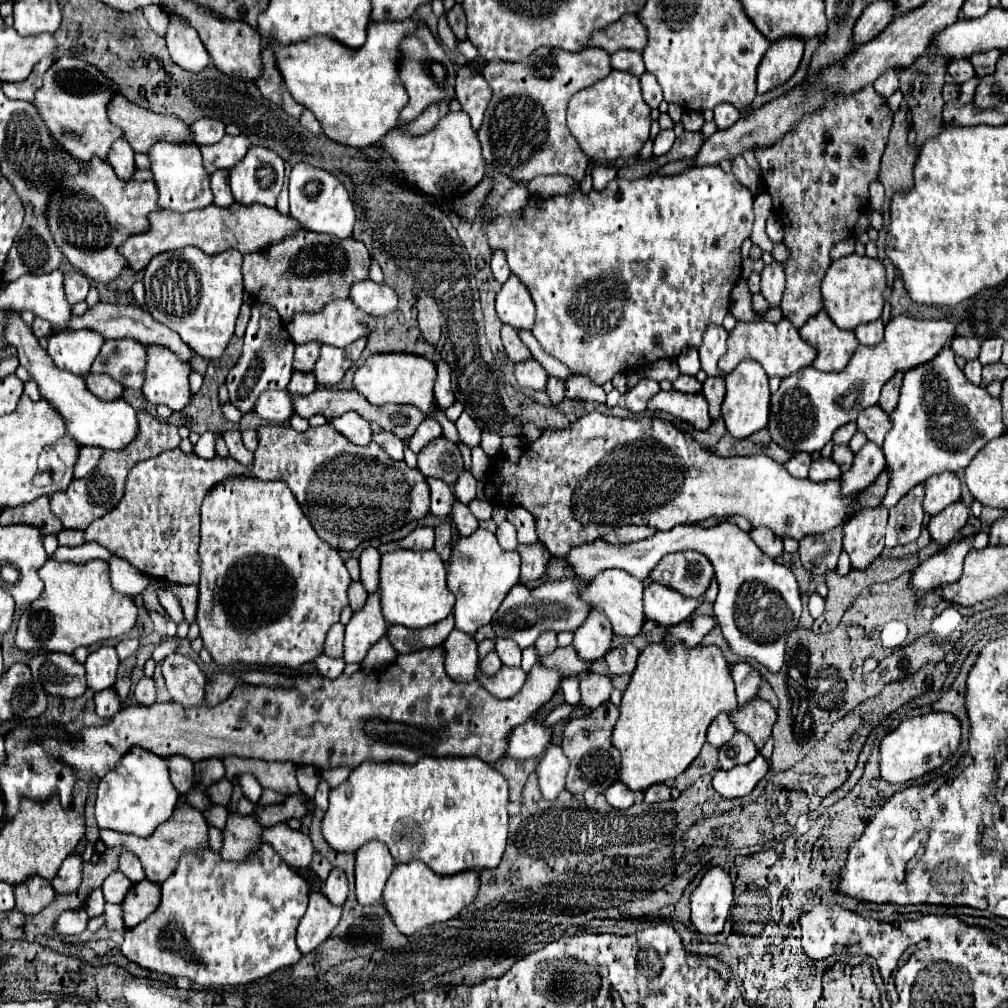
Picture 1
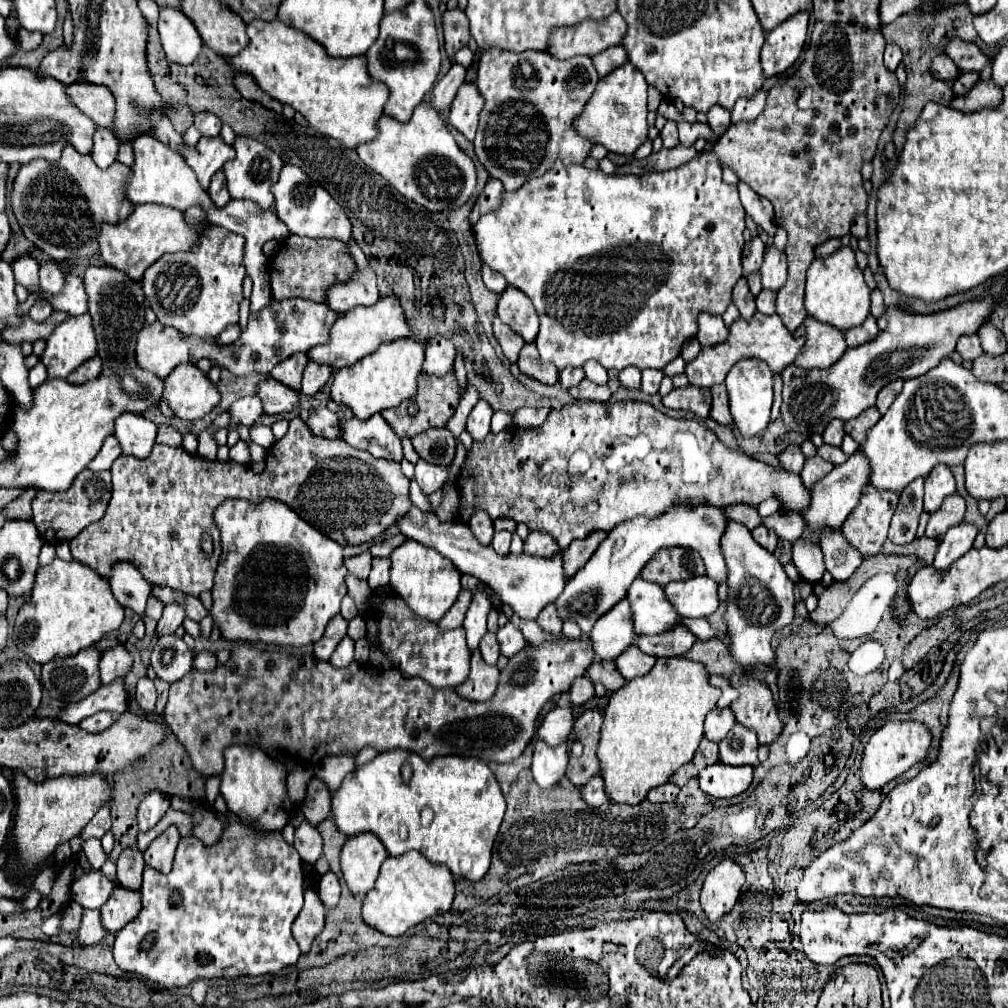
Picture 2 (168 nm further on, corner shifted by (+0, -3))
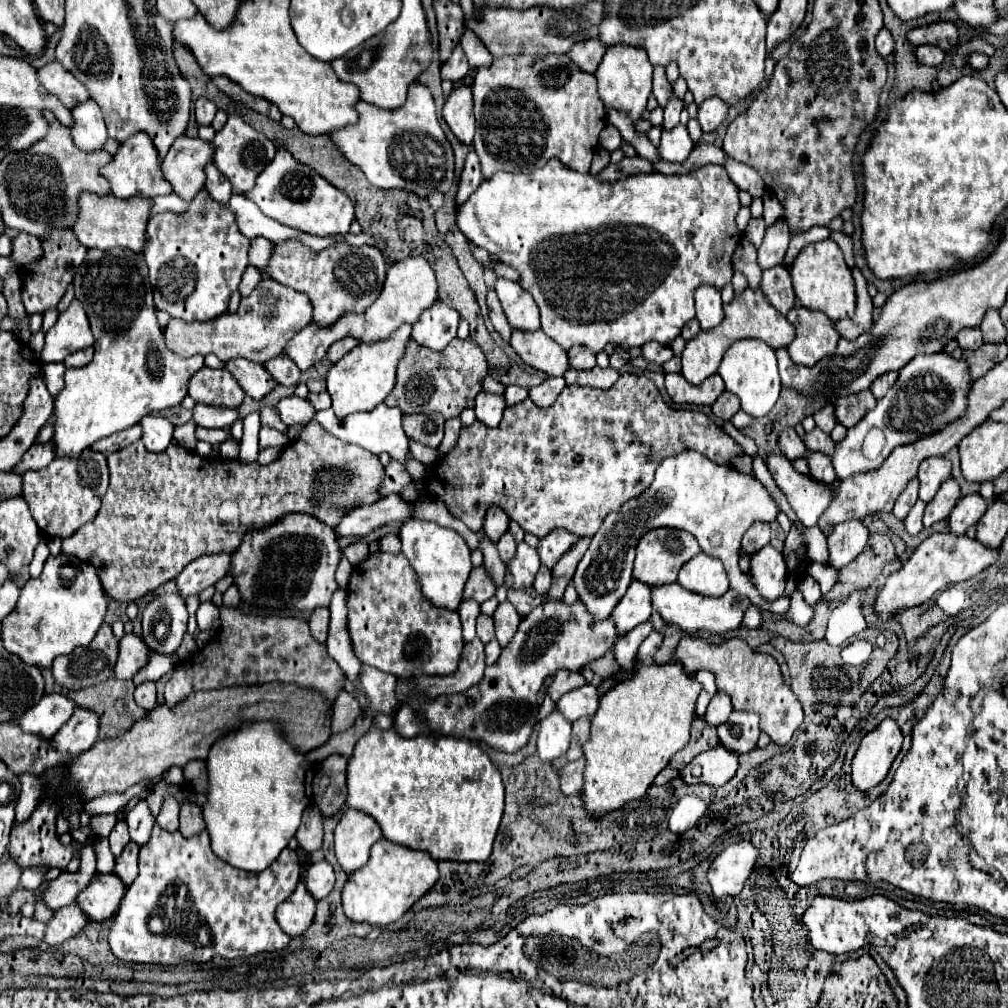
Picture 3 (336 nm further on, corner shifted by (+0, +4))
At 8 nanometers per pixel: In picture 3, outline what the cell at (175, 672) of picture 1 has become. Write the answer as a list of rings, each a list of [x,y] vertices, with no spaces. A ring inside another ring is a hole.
[[[177,593],[155,597],[143,611],[143,639],[151,651],[173,655],[187,633],[185,601]]]

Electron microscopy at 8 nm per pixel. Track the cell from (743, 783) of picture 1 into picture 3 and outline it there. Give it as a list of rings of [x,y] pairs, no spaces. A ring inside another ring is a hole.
[[[717,745],[715,749],[705,751],[703,755],[697,755],[683,771],[681,777],[685,783],[705,783],[711,787],[721,787],[739,769],[739,759],[735,753],[727,751],[723,745]]]

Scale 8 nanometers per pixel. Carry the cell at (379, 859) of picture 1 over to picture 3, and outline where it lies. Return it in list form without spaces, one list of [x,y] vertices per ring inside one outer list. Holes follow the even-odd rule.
[[[351,809],[343,813],[335,829],[335,855],[347,875],[369,861],[369,851],[377,839],[381,839],[381,829],[371,815]]]

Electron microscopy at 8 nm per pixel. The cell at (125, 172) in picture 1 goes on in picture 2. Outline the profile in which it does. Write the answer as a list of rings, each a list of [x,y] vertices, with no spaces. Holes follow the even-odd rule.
[[[109,128],[95,130],[91,158],[99,168],[105,168],[117,160],[117,148],[119,148],[119,142],[117,138],[113,138],[113,132]]]

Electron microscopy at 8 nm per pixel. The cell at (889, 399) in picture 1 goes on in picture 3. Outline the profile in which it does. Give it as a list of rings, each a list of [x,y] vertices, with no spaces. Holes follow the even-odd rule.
[[[889,371],[889,373],[885,373],[885,375],[881,375],[881,377],[877,377],[875,381],[873,381],[873,385],[871,385],[871,393],[875,395],[875,399],[881,399],[891,387],[893,387],[893,383],[897,381],[897,371]]]

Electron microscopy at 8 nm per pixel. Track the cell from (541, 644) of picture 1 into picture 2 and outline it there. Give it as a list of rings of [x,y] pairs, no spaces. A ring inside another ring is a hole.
[[[551,602],[549,606],[545,606],[545,608],[539,612],[539,616],[537,616],[537,624],[539,624],[545,632],[549,632],[549,634],[553,634],[553,636],[561,634],[563,620],[561,620],[559,614],[557,614],[557,606],[555,606],[555,602]]]

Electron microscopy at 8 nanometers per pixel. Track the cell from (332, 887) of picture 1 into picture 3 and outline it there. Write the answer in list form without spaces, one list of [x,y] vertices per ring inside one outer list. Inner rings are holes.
[[[319,861],[309,867],[305,875],[305,887],[315,899],[323,899],[325,895],[329,895],[329,891],[333,891],[333,885],[335,885],[335,875],[333,867],[327,861]]]

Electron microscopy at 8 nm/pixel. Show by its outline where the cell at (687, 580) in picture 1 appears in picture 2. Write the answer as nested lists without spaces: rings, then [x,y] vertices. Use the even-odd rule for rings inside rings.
[[[663,548],[641,570],[641,578],[667,586],[675,580],[689,580],[705,574],[701,556],[689,548]]]

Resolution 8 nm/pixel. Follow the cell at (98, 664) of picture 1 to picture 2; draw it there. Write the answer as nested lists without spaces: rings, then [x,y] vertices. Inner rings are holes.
[[[121,644],[111,650],[105,650],[99,664],[101,682],[111,684],[119,678],[125,678],[131,672],[131,666],[133,666],[133,656]]]

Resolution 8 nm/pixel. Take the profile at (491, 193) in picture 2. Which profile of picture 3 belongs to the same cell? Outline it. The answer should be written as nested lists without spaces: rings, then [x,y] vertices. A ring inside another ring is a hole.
[[[471,151],[471,155],[467,155],[465,161],[465,169],[461,173],[461,183],[459,183],[459,191],[457,191],[457,205],[463,205],[483,183],[483,175],[481,175],[481,165],[479,159],[475,155],[475,151]]]

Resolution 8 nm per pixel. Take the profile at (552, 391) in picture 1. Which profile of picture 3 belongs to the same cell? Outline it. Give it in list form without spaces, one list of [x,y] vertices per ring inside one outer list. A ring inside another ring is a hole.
[[[573,347],[569,349],[569,367],[571,369],[593,369],[595,367],[595,355],[587,351],[585,347]]]

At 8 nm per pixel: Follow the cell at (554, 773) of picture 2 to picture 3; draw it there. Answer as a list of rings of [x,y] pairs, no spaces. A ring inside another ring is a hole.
[[[557,711],[549,713],[539,723],[539,739],[537,739],[537,755],[545,763],[553,763],[569,749],[571,741],[571,723]]]

